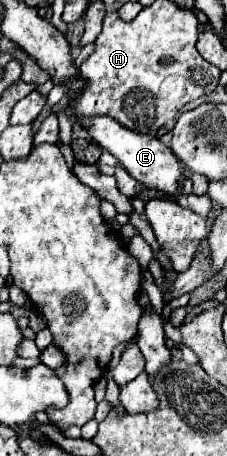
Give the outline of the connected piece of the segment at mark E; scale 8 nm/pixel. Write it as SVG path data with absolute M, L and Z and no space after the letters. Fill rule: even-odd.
M92 116L92 118L82 118L78 120L78 124L88 130L90 138L96 140L102 148L106 148L114 158L120 160L120 164L126 168L126 172L136 178L140 184L144 184L146 188L158 190L166 196L172 196L178 188L178 180L182 176L182 168L176 160L176 156L172 154L172 150L162 144L156 136L150 134L140 134L134 130L124 128L122 124L118 124L114 118L110 116Z

